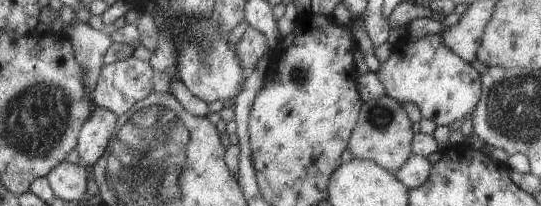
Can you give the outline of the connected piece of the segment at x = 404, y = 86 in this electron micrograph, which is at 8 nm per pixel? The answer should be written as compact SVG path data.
M437 34L427 35L417 41L410 41L407 36L396 41L392 46L391 54L387 60L379 64L375 74L384 87L385 95L398 102L412 101L417 105L421 117L431 119L435 125L449 125L456 119L469 117L473 106L480 101L480 75L476 73L469 63L457 57L449 48L441 43Z

